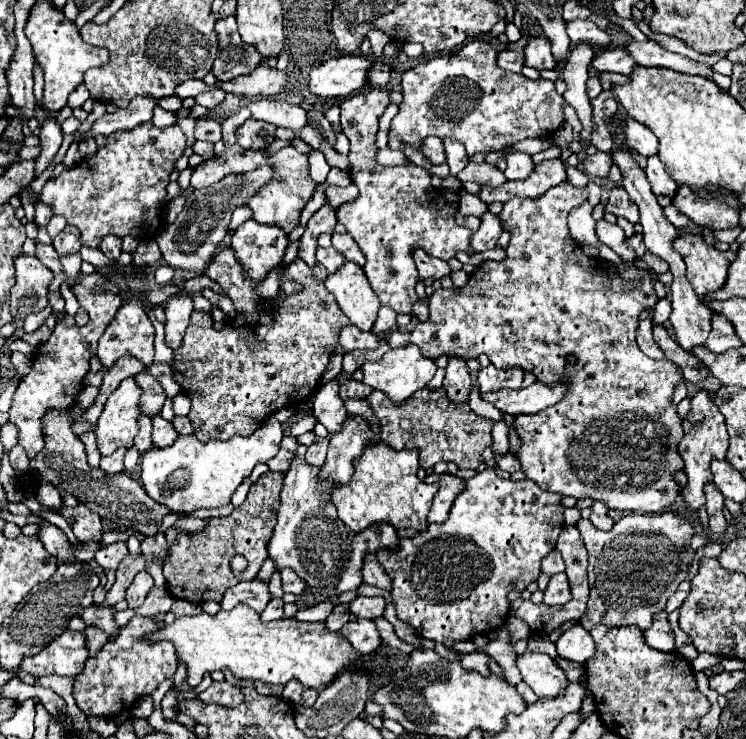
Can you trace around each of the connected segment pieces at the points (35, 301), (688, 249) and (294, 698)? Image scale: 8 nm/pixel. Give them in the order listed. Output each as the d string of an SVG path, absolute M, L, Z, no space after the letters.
M18 256L14 262L16 284L10 290L10 312L16 320L24 320L32 312L48 306L48 284L54 274L36 256Z
M686 236L686 238L676 238L676 244L672 244L676 252L686 262L686 276L688 282L692 284L694 292L704 298L708 292L718 290L724 280L726 272L730 266L730 254L720 252L714 246L706 244L702 236Z
M290 680L290 682L284 686L282 698L284 698L284 700L288 700L288 702L292 702L292 704L300 704L302 690L304 690L304 686L302 686L298 680Z

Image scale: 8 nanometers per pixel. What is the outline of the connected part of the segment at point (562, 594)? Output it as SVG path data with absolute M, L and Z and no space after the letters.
M554 574L544 590L544 604L556 606L556 604L566 604L570 600L570 586L566 574Z

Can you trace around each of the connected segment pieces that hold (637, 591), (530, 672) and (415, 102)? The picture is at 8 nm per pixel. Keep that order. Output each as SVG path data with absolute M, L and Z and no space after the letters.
M669 511L654 516L636 516L636 524L632 514L622 516L608 532L594 528L590 520L580 520L576 528L588 548L590 562L590 600L580 624L586 630L594 624L634 624L640 630L650 628L652 616L664 610L668 596L674 594L678 584L688 576L694 560L694 550L690 548L694 528L680 515Z
M526 652L518 656L516 666L522 674L522 680L542 698L556 698L568 686L566 672L548 656L540 652Z
M474 40L466 46L462 46L454 56L440 56L428 62L418 64L412 70L402 72L402 104L398 114L392 120L390 134L388 134L388 148L390 150L404 150L406 146L412 146L414 150L420 150L420 144L428 136L438 136L440 140L452 138L464 144L466 154L474 156L478 152L492 152L502 150L506 146L512 146L524 138L550 138L564 122L562 104L564 98L556 92L552 80L544 80L544 86L540 86L540 80L530 80L522 74L504 72L496 66L496 60L492 56L492 46Z

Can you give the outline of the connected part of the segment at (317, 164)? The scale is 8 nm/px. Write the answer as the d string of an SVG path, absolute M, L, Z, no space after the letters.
M312 148L312 150L308 152L308 164L310 164L310 174L312 174L312 178L314 178L318 184L322 184L322 182L326 180L326 176L328 176L328 162L326 162L324 154L322 154L320 150Z

